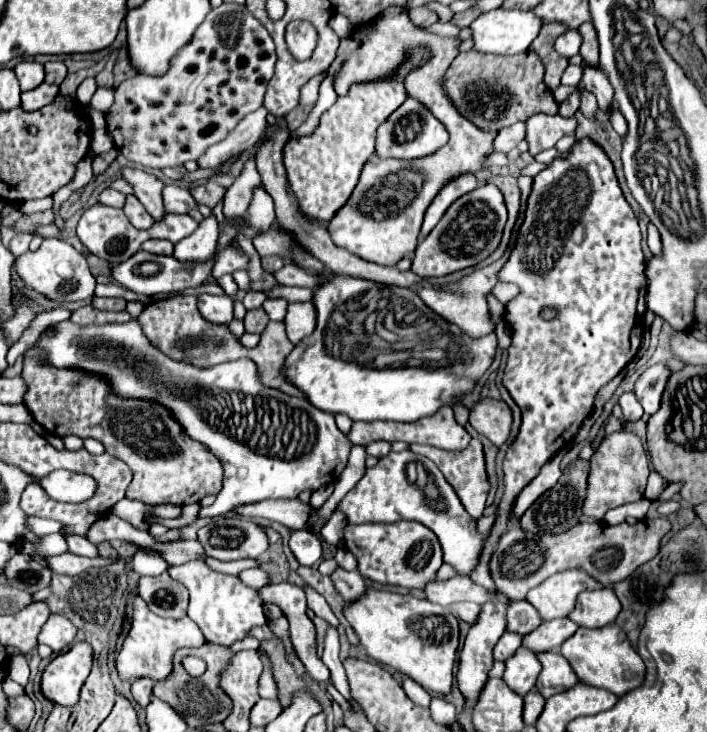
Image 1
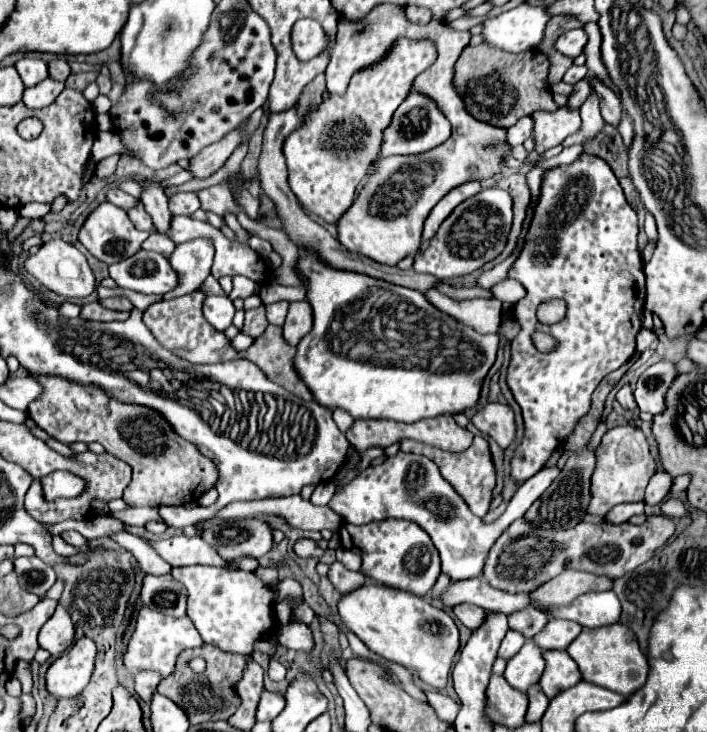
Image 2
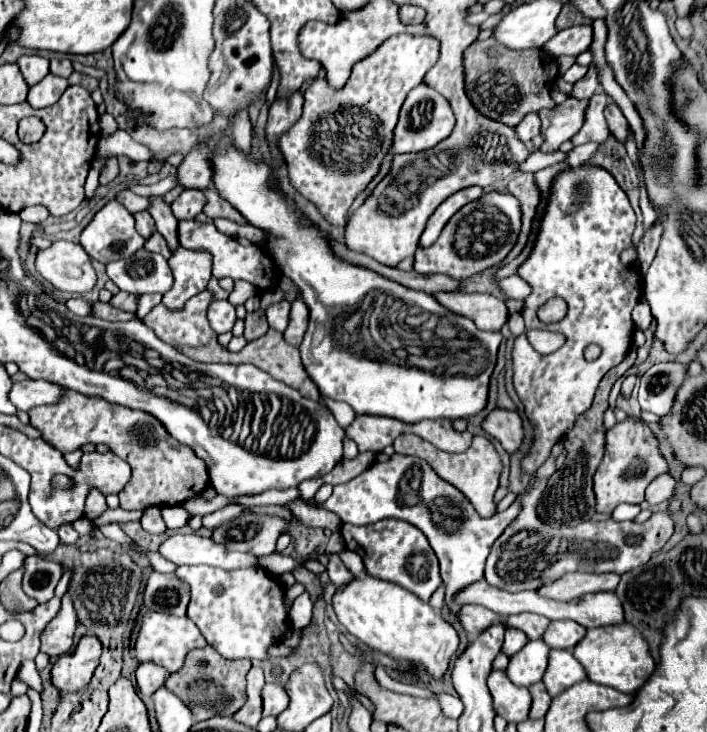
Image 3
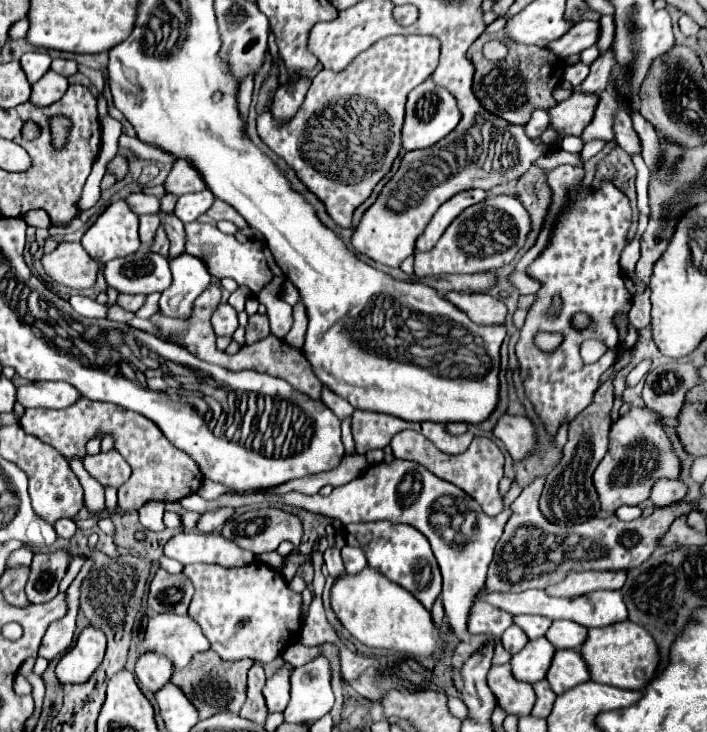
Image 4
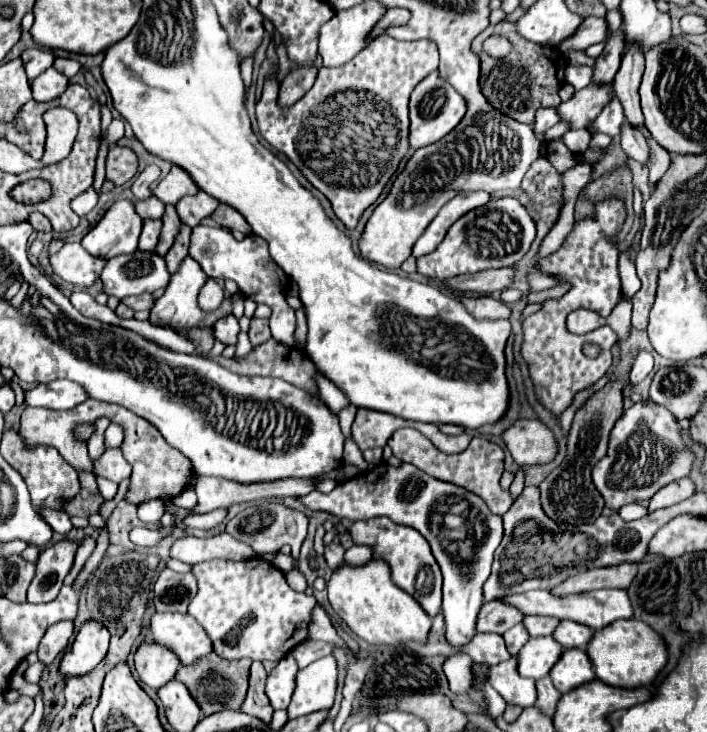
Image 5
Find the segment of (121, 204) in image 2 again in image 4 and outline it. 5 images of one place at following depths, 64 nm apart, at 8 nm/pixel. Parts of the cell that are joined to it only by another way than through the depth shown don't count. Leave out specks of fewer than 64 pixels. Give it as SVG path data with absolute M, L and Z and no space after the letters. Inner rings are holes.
M136 192L136 194L128 194L126 198L126 204L130 206L130 210L134 214L154 214L158 212L160 208L160 200L154 198L154 196L146 196L142 192Z

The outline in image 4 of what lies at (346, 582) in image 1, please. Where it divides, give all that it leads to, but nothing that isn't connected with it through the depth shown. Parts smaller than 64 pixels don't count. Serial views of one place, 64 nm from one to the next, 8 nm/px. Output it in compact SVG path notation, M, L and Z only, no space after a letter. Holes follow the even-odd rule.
M328 548L324 552L324 562L326 562L326 568L328 568L328 574L336 580L340 578L346 570L344 570L344 564L342 564L342 558L340 558L340 550L336 548Z

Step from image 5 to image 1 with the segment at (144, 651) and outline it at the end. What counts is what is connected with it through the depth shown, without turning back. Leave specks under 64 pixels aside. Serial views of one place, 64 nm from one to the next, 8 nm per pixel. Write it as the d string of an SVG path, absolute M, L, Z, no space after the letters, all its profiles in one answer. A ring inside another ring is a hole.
M134 680L132 684L132 698L138 706L148 706L150 698L152 698L152 686L154 686L154 680Z

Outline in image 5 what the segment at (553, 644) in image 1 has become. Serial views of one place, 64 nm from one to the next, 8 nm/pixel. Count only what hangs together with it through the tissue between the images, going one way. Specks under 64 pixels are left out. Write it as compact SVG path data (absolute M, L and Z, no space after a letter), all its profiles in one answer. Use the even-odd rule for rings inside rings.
M562 620L556 630L552 632L552 638L558 640L558 644L562 644L564 648L586 648L580 644L588 644L592 638L592 630L584 624L572 622L572 620Z

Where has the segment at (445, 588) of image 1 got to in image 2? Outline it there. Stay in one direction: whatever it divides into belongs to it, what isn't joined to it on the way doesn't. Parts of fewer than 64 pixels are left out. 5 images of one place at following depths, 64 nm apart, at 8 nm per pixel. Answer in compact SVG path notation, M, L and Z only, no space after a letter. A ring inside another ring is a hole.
M470 578L470 580L456 580L446 586L446 590L440 596L440 602L444 606L456 606L462 602L476 604L480 608L492 610L492 612L504 612L510 614L518 608L524 608L530 602L528 594L508 594L492 588L486 580Z

